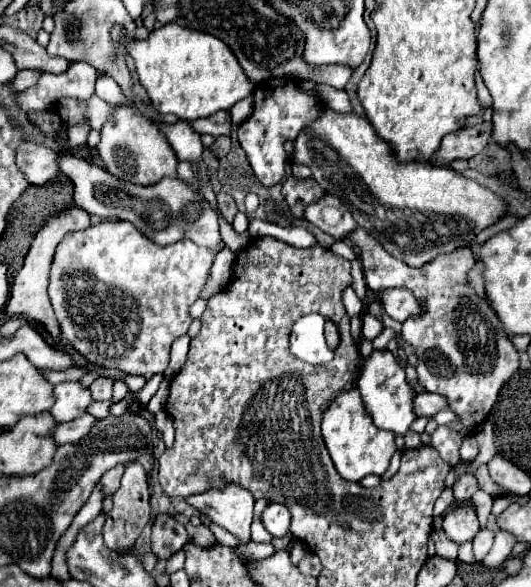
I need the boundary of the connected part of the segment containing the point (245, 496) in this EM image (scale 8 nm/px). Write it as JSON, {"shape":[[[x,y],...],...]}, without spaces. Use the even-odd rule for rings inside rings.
{"shape":[[[227,485],[221,489],[209,489],[201,495],[187,497],[187,503],[205,513],[213,523],[227,529],[241,545],[251,541],[251,519],[255,499],[239,485]]]}

